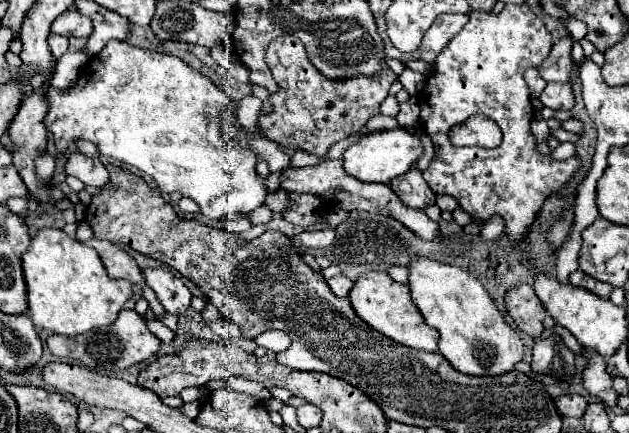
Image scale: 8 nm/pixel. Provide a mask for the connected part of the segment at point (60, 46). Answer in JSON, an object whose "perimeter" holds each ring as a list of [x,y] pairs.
{"perimeter":[[[49,34],[49,38],[47,38],[49,42],[49,48],[51,48],[51,52],[55,54],[55,58],[59,58],[61,54],[65,54],[67,52],[67,38],[65,36],[57,36],[57,34]]]}

